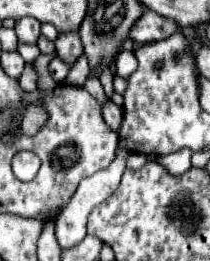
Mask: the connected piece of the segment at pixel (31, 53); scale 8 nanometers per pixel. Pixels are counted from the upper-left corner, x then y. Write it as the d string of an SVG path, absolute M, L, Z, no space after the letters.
M18 43L18 53L24 57L26 63L36 61L36 57L40 55L40 51L38 51L36 45L24 45L24 43Z

